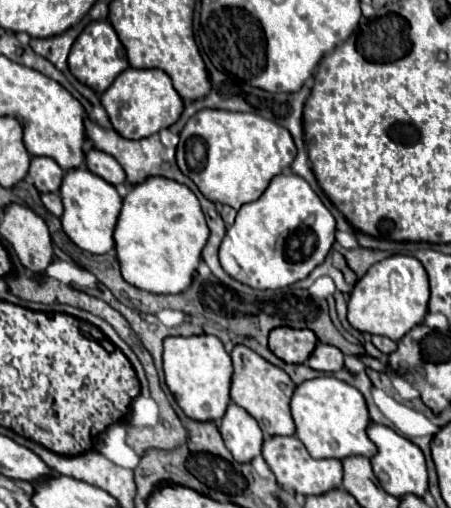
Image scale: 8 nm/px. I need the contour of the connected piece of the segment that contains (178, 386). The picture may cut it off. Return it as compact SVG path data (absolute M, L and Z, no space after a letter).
M167 336L163 340L163 370L165 382L175 396L183 412L193 420L215 420L221 418L231 402L229 386L233 364L231 356L223 348L217 336Z

